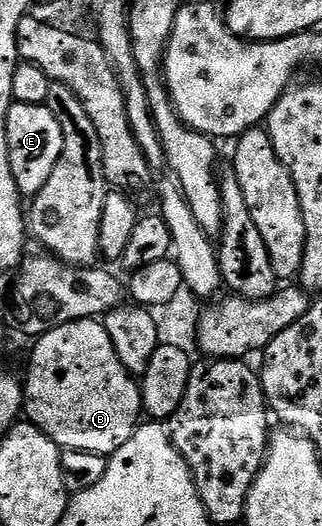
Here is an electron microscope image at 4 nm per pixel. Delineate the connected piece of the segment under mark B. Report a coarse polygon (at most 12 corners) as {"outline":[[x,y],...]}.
{"outline":[[102,320],[38,338],[26,420],[110,455],[141,424],[140,382]]}

